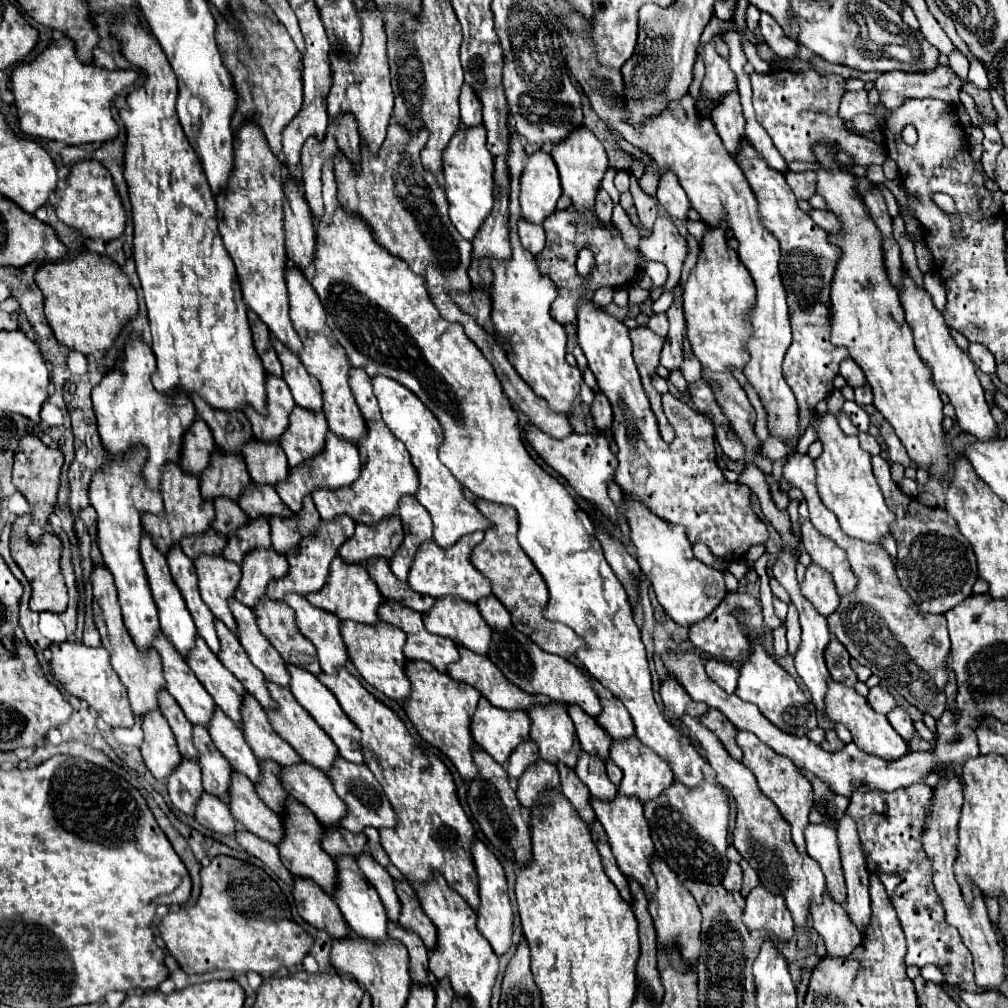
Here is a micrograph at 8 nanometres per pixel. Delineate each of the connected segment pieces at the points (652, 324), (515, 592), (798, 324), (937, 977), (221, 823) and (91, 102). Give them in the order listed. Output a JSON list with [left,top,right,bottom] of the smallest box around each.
[[647,313,669,337],[472,499,586,659],[738,139,850,435],[920,964,944,985],[196,793,238,837],[12,37,138,145]]

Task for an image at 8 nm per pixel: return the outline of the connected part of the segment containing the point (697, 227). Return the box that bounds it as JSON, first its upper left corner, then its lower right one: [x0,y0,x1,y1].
[688,221,708,243]

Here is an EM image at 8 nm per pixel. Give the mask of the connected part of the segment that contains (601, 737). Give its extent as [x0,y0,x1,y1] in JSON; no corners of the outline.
[568,705,612,763]

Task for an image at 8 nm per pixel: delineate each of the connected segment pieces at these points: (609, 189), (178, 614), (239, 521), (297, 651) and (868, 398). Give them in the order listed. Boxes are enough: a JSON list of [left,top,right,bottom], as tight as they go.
[[602,162,620,203],[140,533,196,657],[212,497,248,537],[254,597,320,675],[854,385,872,407]]

